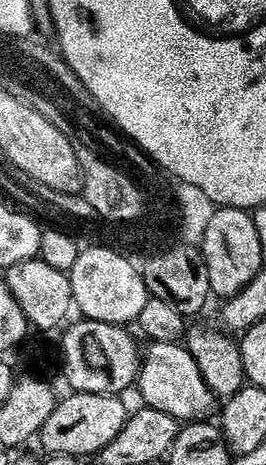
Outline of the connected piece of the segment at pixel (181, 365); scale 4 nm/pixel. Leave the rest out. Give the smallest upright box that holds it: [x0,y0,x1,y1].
[137,343,217,422]

